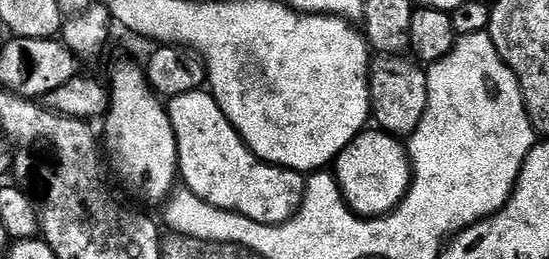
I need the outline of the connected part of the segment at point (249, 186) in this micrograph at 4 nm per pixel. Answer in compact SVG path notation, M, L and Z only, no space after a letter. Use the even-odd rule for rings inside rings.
M201 89L170 97L166 111L176 138L178 171L184 187L192 190L205 202L220 209L231 209L260 224L283 224L290 219L301 205L305 196L304 175L289 168L279 167L258 159L246 146L240 134L231 126L222 108L210 91Z

